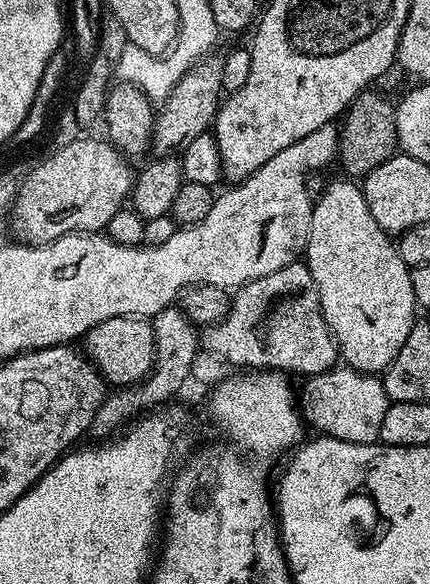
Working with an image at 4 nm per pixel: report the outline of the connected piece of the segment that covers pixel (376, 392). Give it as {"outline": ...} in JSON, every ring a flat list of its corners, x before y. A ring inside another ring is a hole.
{"outline":[[334,368,326,374,314,374,305,386,303,414,322,435,344,442,367,444,379,439,379,427,391,405,385,383,372,374,359,374,348,368]]}

